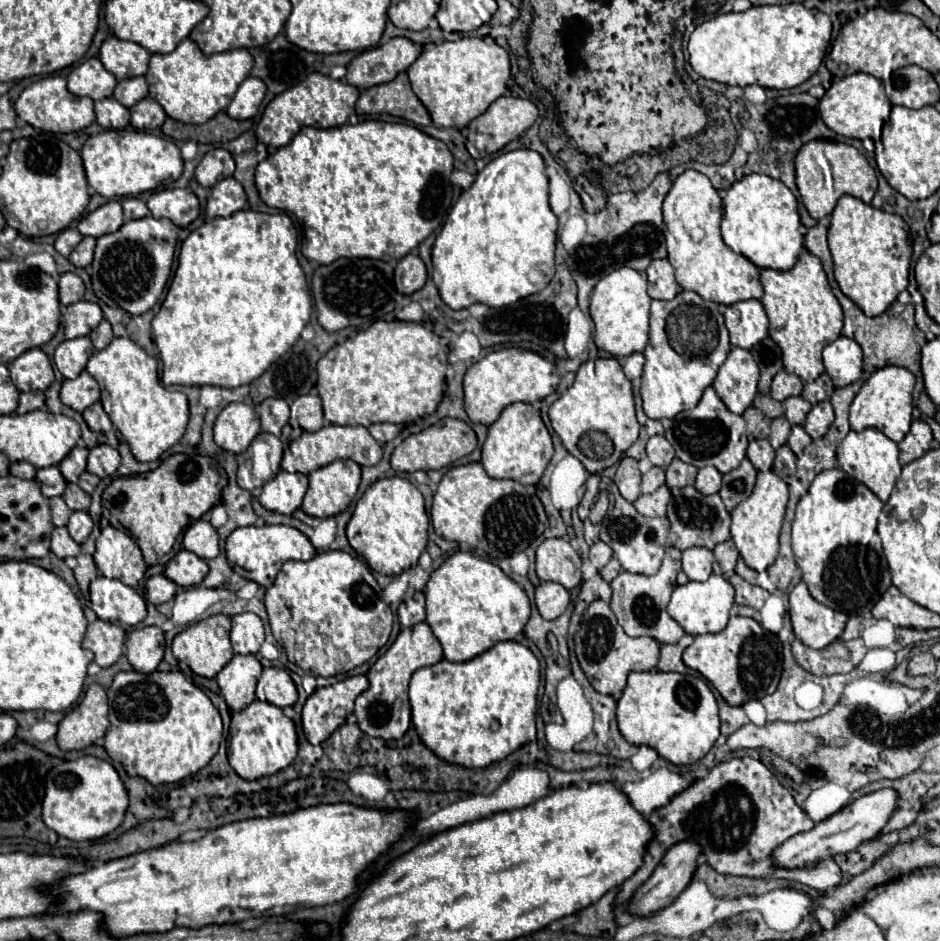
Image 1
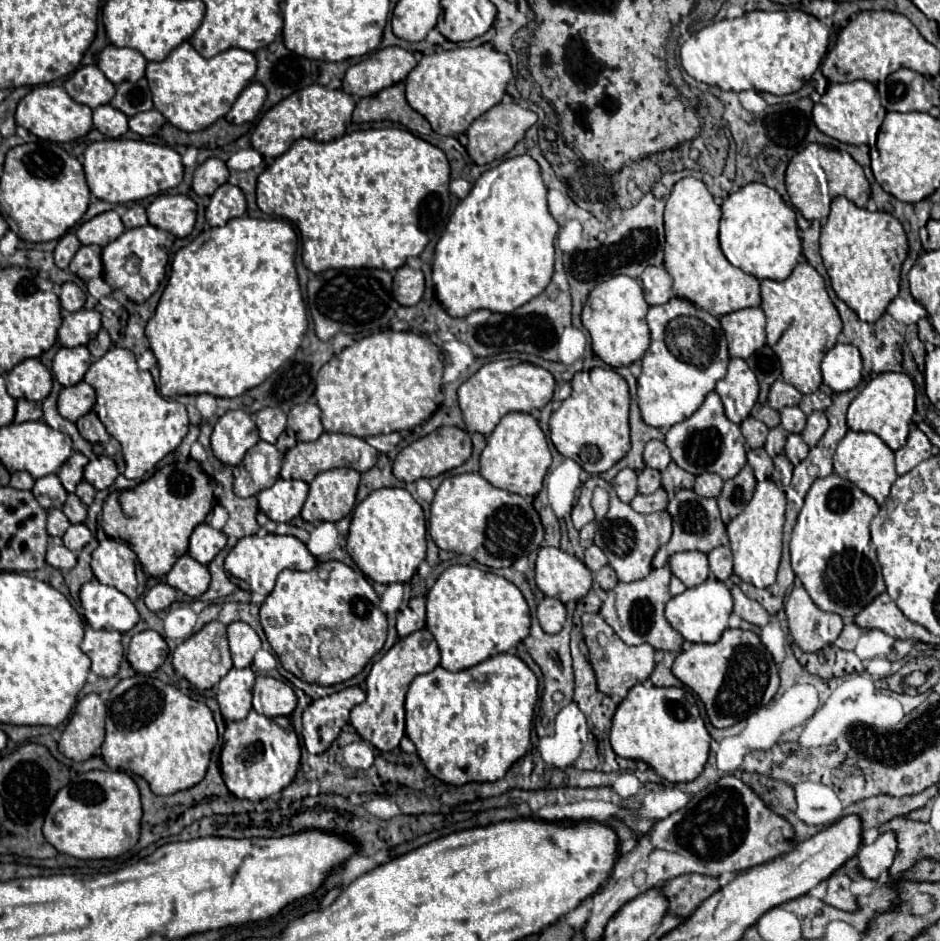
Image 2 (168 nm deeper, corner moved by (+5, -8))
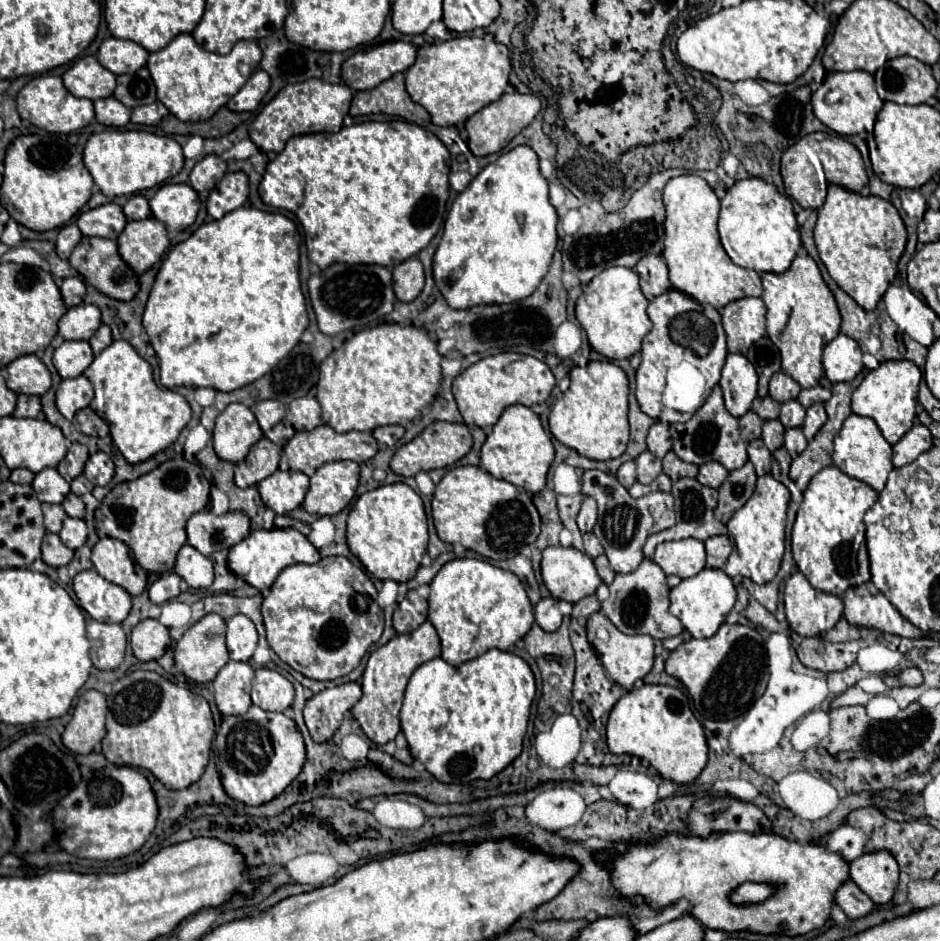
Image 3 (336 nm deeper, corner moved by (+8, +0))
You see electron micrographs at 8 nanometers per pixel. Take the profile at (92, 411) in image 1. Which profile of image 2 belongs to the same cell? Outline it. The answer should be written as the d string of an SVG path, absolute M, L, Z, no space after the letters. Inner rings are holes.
M89 411L87 415L83 415L79 421L77 421L77 427L79 427L79 433L91 441L91 443L107 443L109 441L109 433L105 431L103 423L99 421L99 417Z

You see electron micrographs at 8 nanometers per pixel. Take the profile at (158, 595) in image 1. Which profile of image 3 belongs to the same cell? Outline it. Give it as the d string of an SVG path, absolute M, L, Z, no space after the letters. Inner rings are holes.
M166 573L162 575L158 581L152 583L152 587L148 589L148 595L150 595L150 601L152 603L158 603L162 605L164 601L170 601L174 597L180 595L180 583L182 579L176 575L176 573Z

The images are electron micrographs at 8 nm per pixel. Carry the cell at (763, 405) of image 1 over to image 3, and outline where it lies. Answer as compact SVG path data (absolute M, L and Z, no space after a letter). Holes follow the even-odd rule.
M756 397L754 399L754 405L752 405L752 411L758 413L762 419L778 419L778 413L780 413L780 403L774 401L772 397Z

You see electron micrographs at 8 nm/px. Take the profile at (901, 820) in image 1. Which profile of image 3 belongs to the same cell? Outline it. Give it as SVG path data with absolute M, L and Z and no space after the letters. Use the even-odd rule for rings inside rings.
M866 853L850 863L850 877L876 905L886 905L898 885L898 865L890 853Z

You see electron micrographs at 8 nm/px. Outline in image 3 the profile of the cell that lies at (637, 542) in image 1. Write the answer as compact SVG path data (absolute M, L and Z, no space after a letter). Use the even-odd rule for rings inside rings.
M586 471L582 477L582 489L586 495L594 497L598 503L598 523L594 525L594 535L602 541L610 567L616 573L630 573L632 569L636 569L644 559L642 547L646 543L646 537L656 531L664 531L676 523L674 497L670 493L654 491L644 499L638 499L636 503L636 499L628 495L626 487L622 487L614 475L608 475L604 471ZM650 499L652 499L652 507L650 507ZM636 505L638 505L638 511L636 511Z

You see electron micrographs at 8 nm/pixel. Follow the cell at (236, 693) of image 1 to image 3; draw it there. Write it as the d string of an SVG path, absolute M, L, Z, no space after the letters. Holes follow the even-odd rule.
M228 661L214 679L214 701L222 715L244 715L250 701L254 669L248 663Z

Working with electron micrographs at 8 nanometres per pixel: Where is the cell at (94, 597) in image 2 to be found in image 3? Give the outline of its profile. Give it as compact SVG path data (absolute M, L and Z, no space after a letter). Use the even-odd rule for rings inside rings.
M94 569L80 571L74 577L74 593L80 607L98 621L122 623L132 609L132 597L128 591L106 581Z

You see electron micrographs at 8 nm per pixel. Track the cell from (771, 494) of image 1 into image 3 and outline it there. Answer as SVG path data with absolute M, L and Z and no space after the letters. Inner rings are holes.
M772 475L758 477L754 495L726 524L727 535L734 545L724 567L727 575L752 579L758 585L764 585L776 577L784 555L784 527L786 527L788 501L790 501L790 491L780 481L776 481Z

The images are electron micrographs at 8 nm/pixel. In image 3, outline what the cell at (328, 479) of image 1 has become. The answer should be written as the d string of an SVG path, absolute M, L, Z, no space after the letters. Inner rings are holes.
M354 461L324 463L310 477L310 489L302 507L310 515L336 515L354 497L360 479L360 467Z

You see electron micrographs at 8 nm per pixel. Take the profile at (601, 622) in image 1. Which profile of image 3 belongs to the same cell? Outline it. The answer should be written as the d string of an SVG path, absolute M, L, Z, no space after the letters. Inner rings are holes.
M602 611L594 613L588 619L588 641L592 643L592 647L600 655L600 661L602 661L604 669L608 671L610 679L616 681L618 685L622 685L624 689L632 689L634 681L644 679L652 669L652 663L654 663L654 639L648 637L648 635L624 635L624 633L620 633L612 625L612 621L608 621L608 617L604 617ZM598 627L606 627L610 631L610 641L606 645L596 639L596 629Z

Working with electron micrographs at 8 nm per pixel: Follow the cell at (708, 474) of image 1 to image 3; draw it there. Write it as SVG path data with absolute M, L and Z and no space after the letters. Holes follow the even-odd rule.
M718 461L704 463L704 465L700 467L700 473L698 473L698 481L700 481L702 485L714 487L714 489L718 489L726 477L728 477L728 471L726 471L726 467L720 465Z

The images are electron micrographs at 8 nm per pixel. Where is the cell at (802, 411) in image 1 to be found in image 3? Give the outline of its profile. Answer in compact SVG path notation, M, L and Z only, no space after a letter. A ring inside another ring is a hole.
M786 401L786 403L782 403L780 423L786 429L790 429L790 427L802 427L804 415L806 415L806 409L798 401Z

